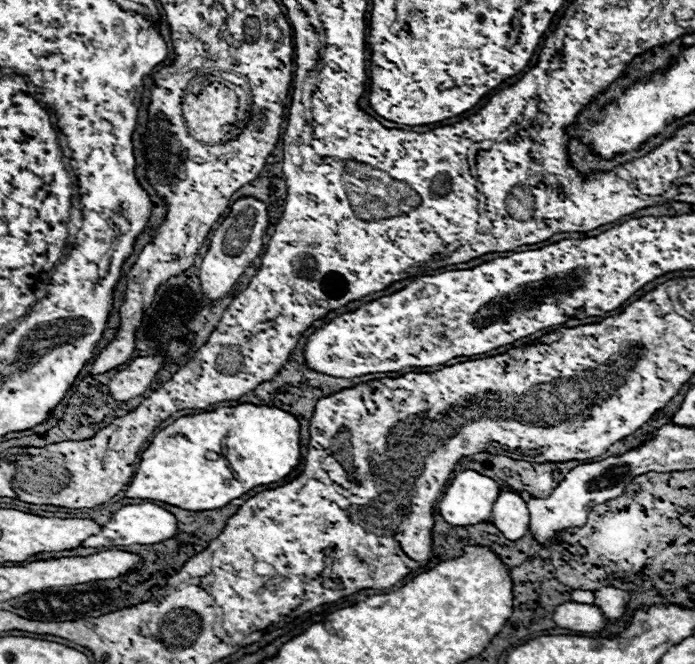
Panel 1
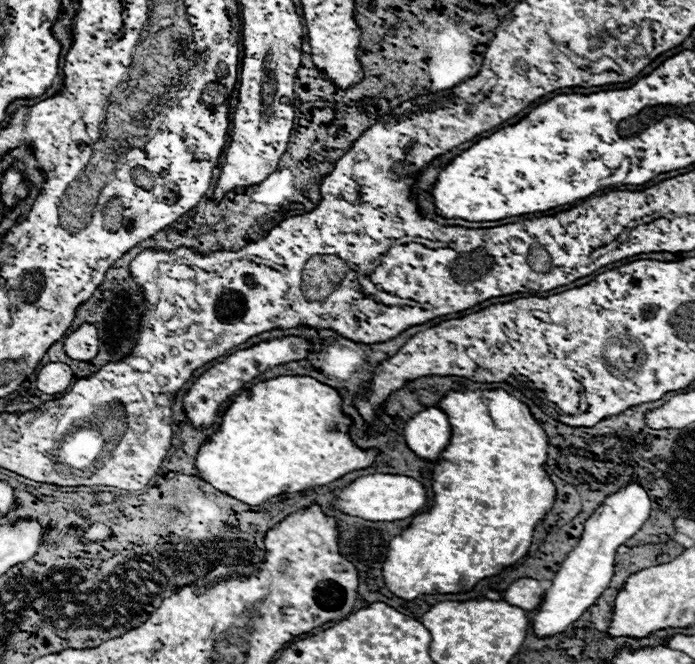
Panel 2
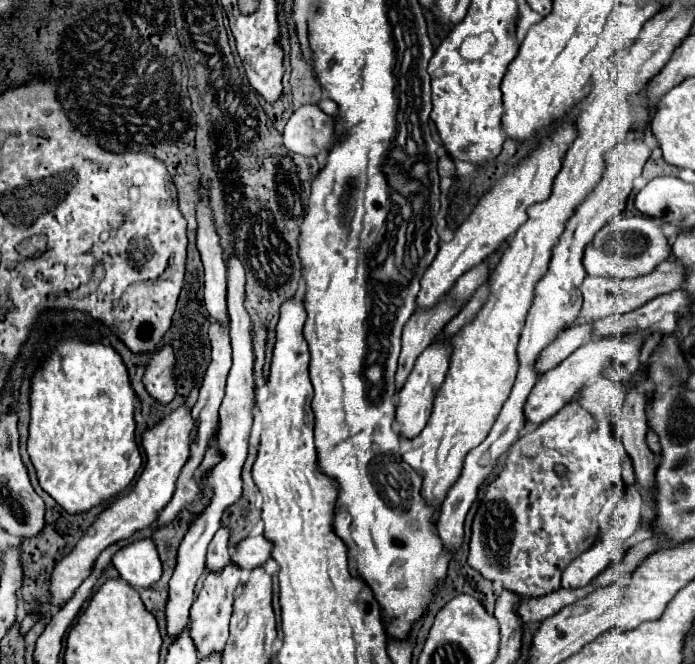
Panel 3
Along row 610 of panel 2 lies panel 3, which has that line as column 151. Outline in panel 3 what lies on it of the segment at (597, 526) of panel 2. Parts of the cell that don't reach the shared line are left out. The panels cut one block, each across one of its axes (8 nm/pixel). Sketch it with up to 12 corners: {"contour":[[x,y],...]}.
{"contour":[[152,538],[126,544],[112,556],[132,588],[162,576]]}

